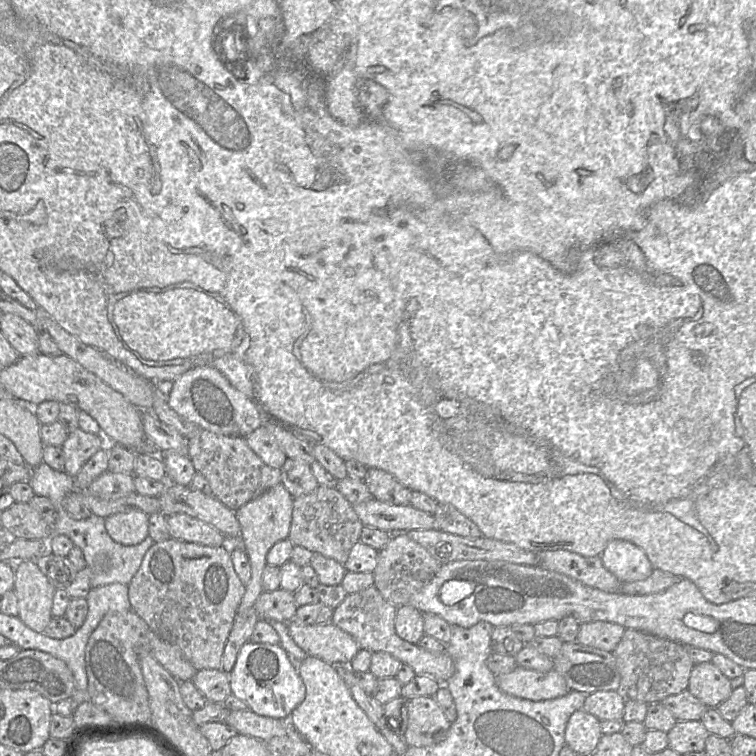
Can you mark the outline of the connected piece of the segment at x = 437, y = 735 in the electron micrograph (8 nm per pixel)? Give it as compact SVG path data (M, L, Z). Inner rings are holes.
M432 696L407 699L407 729L403 739L409 747L426 747L443 741L451 726Z

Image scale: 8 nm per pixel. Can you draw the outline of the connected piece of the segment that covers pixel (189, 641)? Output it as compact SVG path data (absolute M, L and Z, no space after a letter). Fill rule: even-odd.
M168 539L163 542L154 543L146 552L141 566L131 582L128 584L128 598L131 610L142 618L152 632L160 637L165 642L177 647L183 657L197 670L203 669L221 669L221 660L226 641L232 628L233 620L236 615L237 609L245 593L245 586L239 579L235 572L230 550L227 547L210 547L195 543L184 542L181 540Z

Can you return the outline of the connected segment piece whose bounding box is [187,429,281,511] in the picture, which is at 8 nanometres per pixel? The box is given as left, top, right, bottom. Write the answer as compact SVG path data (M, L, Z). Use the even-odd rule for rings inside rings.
M202 429L194 437L188 438L187 443L188 457L196 473L208 480L214 497L233 511L281 483L280 469L266 465L248 446L245 438Z

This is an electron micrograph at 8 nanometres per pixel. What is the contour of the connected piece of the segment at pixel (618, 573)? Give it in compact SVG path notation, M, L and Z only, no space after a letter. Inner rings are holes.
M627 540L610 541L600 557L605 568L613 573L620 582L644 580L653 571L646 553Z

